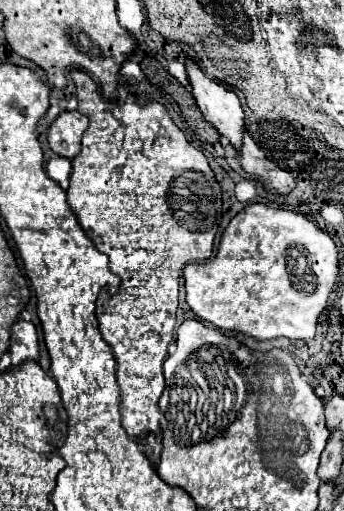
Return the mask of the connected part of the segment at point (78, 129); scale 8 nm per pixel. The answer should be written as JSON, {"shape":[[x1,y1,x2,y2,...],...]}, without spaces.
{"shape":[[61,111,59,117,47,129,49,147,67,159,73,159,81,151,81,135,87,129,87,117,79,111]]}

